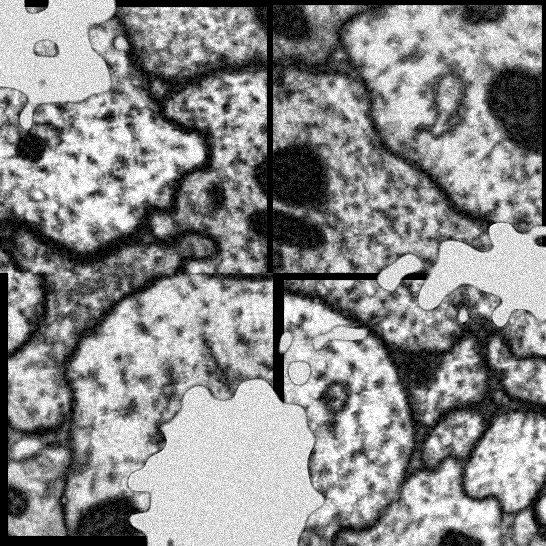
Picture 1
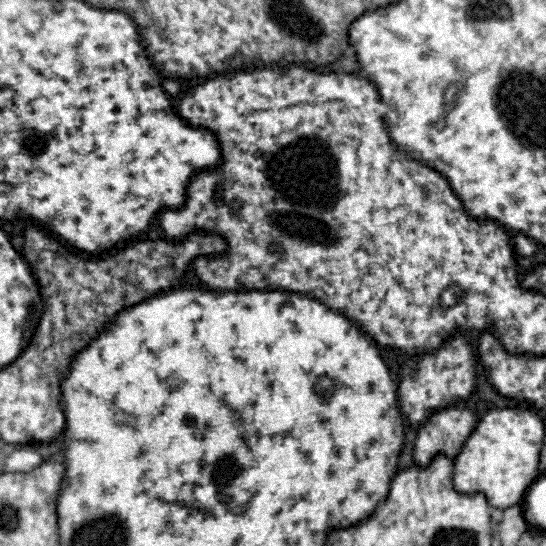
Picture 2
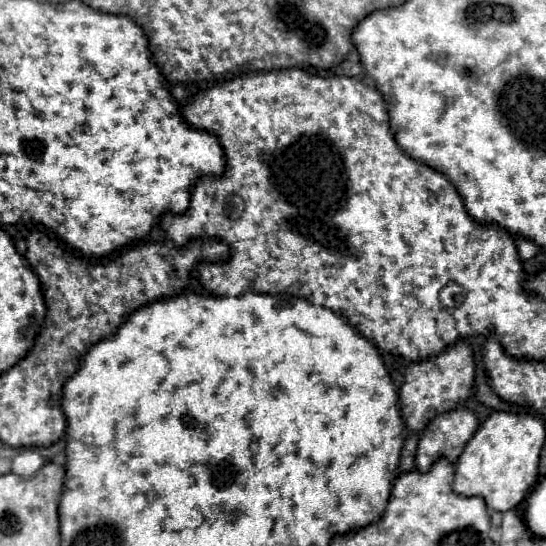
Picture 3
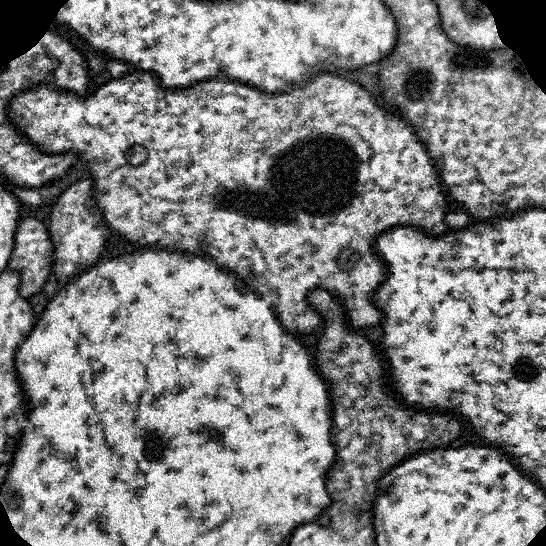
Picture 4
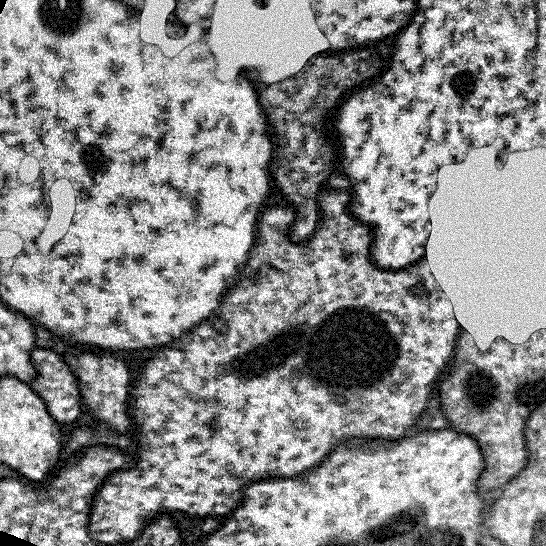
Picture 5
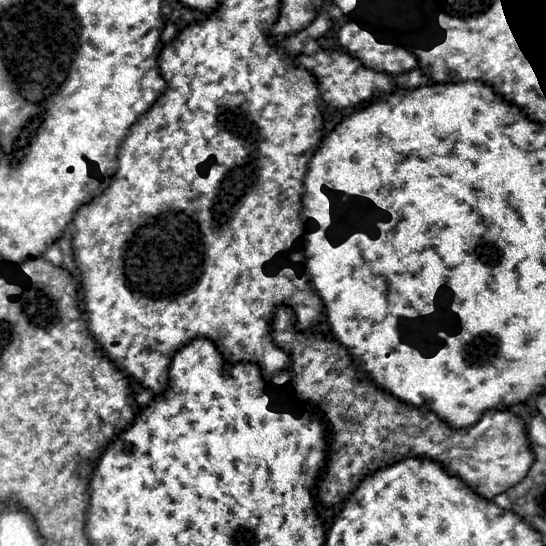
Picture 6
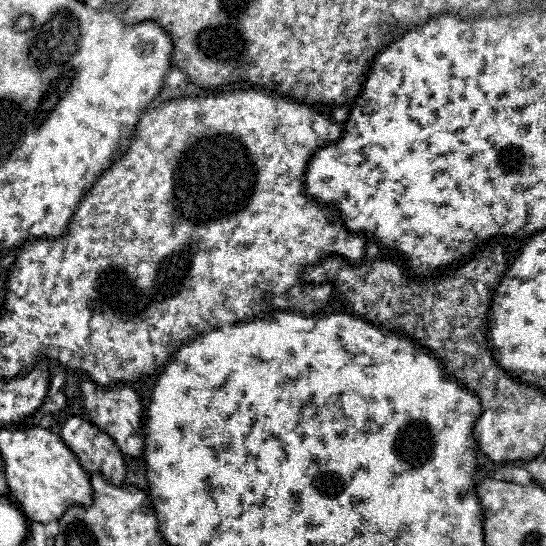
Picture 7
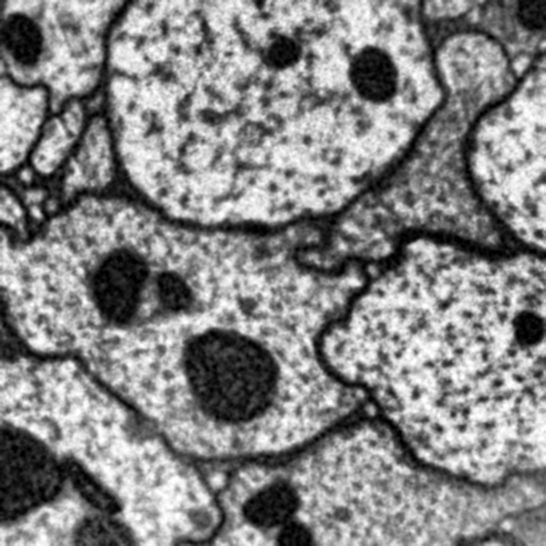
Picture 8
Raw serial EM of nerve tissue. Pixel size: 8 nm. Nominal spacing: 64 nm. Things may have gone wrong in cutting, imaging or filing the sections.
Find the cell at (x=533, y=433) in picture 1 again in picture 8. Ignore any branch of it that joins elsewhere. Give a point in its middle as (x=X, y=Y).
(x=3, y=123)

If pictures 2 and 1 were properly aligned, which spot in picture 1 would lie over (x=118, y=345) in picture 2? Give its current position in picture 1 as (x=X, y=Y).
(x=126, y=335)

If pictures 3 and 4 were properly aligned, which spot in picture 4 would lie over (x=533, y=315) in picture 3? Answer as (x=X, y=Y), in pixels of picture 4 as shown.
(x=67, y=108)

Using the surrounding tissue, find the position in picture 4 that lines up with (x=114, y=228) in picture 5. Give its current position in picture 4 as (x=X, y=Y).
(x=144, y=377)

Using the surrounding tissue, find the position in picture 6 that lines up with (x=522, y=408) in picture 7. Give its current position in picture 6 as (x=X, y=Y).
(x=485, y=462)

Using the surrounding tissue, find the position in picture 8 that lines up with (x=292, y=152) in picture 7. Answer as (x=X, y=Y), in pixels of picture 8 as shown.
(x=319, y=387)

